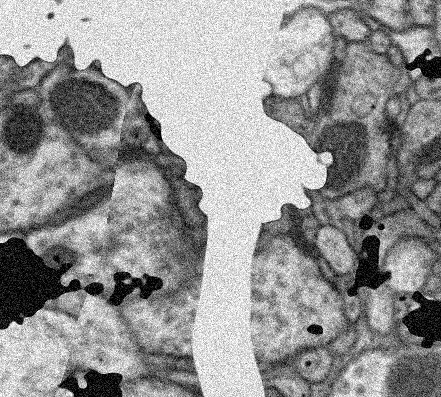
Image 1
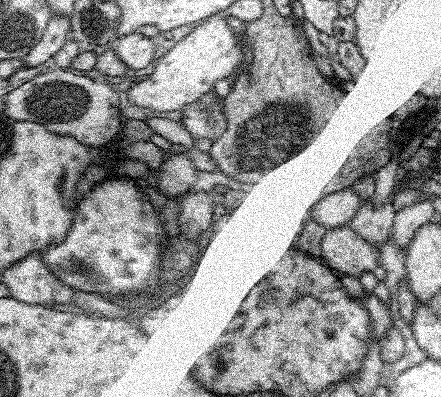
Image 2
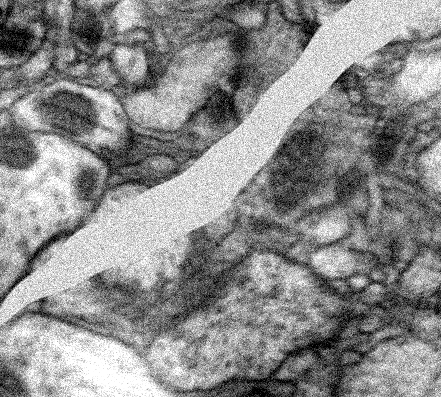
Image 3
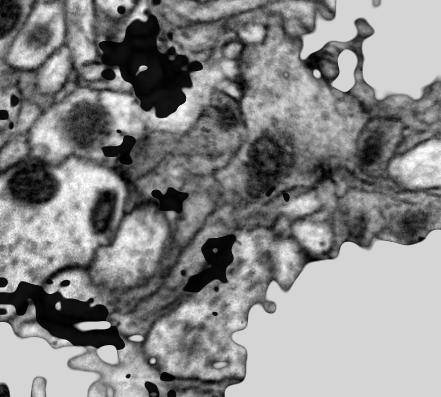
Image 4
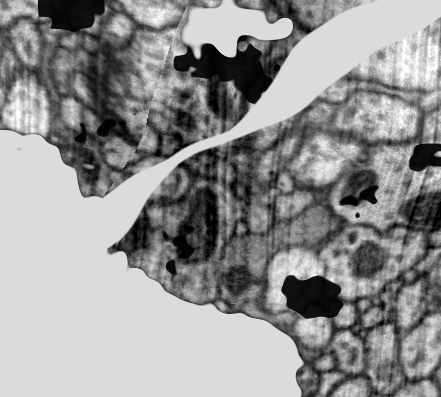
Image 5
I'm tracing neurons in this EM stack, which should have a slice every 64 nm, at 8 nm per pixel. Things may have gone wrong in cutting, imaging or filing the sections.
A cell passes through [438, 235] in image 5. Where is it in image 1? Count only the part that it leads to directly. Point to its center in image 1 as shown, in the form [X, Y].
[33, 98]

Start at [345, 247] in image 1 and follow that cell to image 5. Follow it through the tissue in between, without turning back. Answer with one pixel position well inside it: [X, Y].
[119, 154]

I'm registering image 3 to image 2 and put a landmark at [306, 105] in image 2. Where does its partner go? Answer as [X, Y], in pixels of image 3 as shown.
[332, 124]

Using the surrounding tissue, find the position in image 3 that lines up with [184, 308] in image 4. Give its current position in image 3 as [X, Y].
[192, 317]

